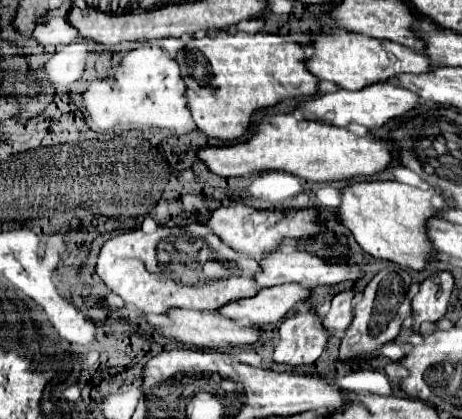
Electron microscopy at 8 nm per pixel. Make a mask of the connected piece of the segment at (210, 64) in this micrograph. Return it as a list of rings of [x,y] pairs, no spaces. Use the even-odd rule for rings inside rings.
[[[218,31],[216,37],[206,35],[202,39],[190,39],[190,43],[192,49],[186,49],[182,53],[188,109],[198,129],[208,137],[220,139],[222,143],[234,143],[248,137],[256,111],[274,107],[284,99],[306,99],[318,93],[318,77],[314,77],[306,67],[308,53],[296,41],[288,41],[280,35],[270,35],[270,33],[230,35],[228,31]]]

